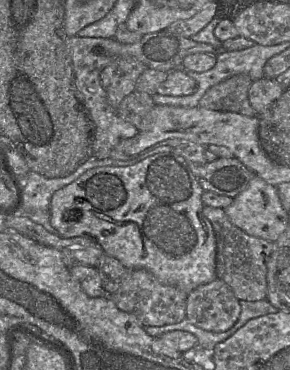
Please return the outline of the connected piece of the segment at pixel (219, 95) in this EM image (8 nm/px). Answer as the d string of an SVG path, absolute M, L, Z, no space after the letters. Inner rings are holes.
M247 74L234 75L210 87L199 101L199 106L215 111L229 111L248 117L256 115L248 91L253 80Z

